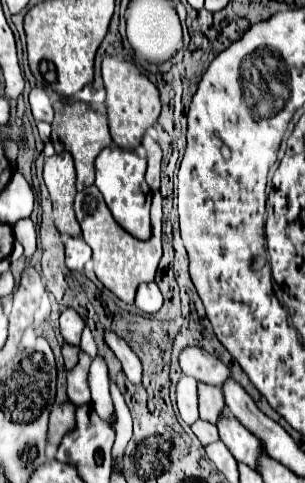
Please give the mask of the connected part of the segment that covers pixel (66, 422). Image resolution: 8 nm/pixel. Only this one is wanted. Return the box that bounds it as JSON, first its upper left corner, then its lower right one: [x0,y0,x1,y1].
[47,402,75,444]

